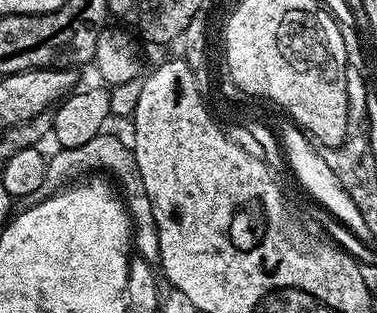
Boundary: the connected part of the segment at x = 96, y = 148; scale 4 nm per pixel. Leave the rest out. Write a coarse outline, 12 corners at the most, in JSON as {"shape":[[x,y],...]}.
{"shape":[[108,132],[48,159],[23,211],[86,174],[108,174],[132,218],[135,254],[159,264],[157,222],[125,140]]}

